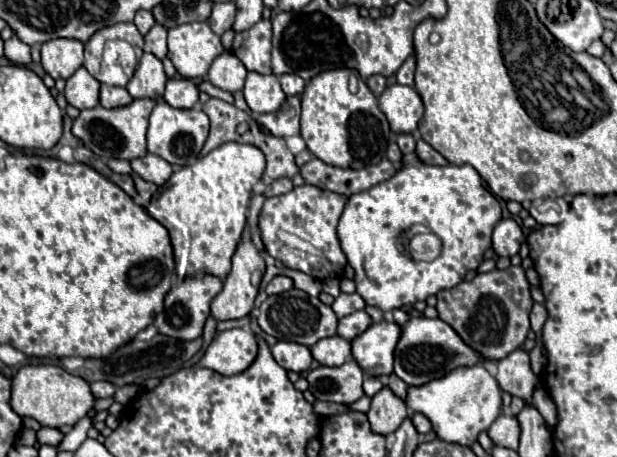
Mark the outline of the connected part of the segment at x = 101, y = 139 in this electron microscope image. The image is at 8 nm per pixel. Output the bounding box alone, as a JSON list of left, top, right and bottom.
[72,99,158,159]

